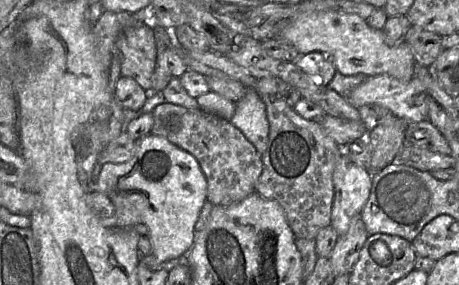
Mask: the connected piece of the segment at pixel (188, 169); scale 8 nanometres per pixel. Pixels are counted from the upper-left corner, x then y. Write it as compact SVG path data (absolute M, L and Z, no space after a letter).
M150 133L138 140L135 154L129 161L120 164L107 163L103 165L100 175L93 185L93 191L101 192L107 195L114 204L119 216L136 216L137 223L144 224L148 227L153 247L153 254L160 262L166 262L173 259L183 259L183 262L186 263L186 256L184 255L194 243L195 224L198 220L201 209L207 200L207 179L200 167L199 162L193 155L170 143L167 139Z

